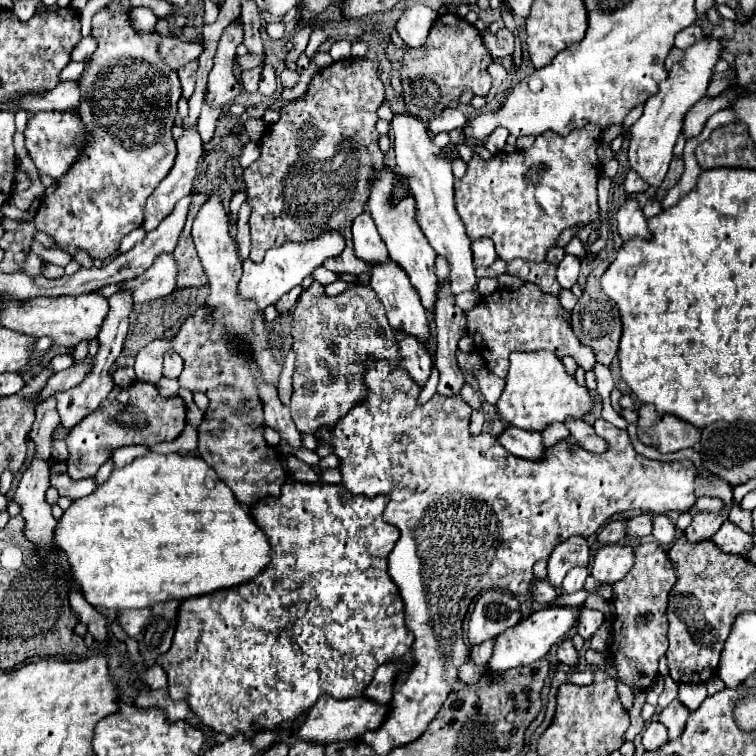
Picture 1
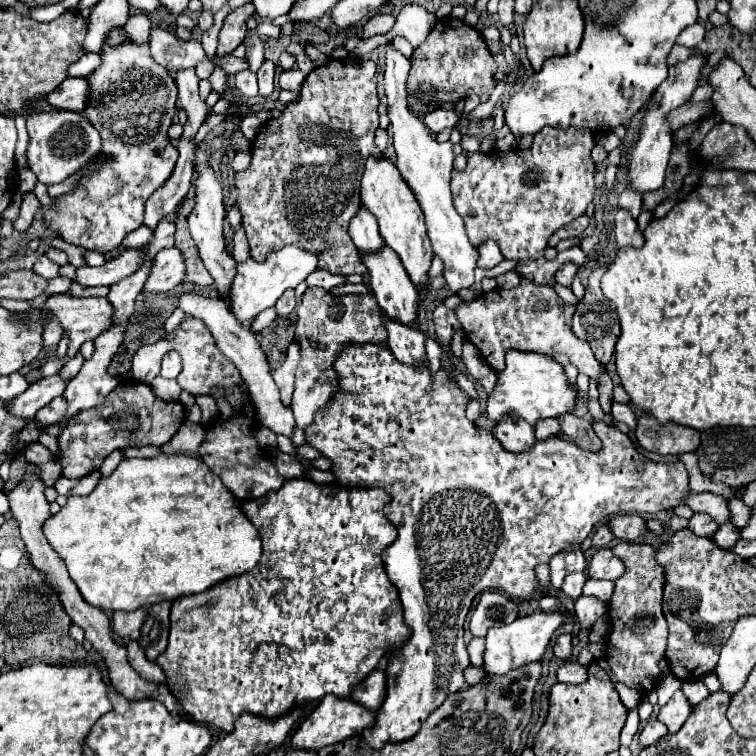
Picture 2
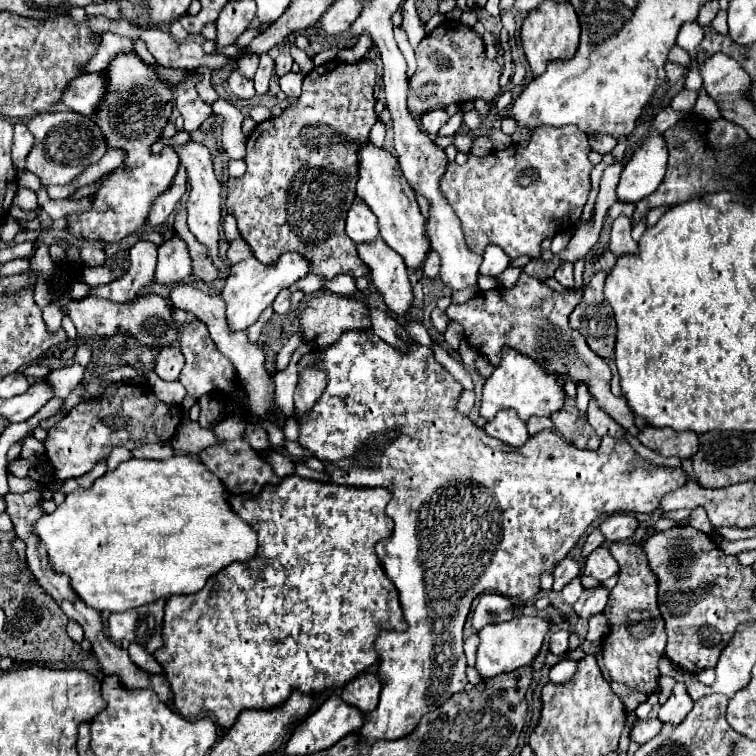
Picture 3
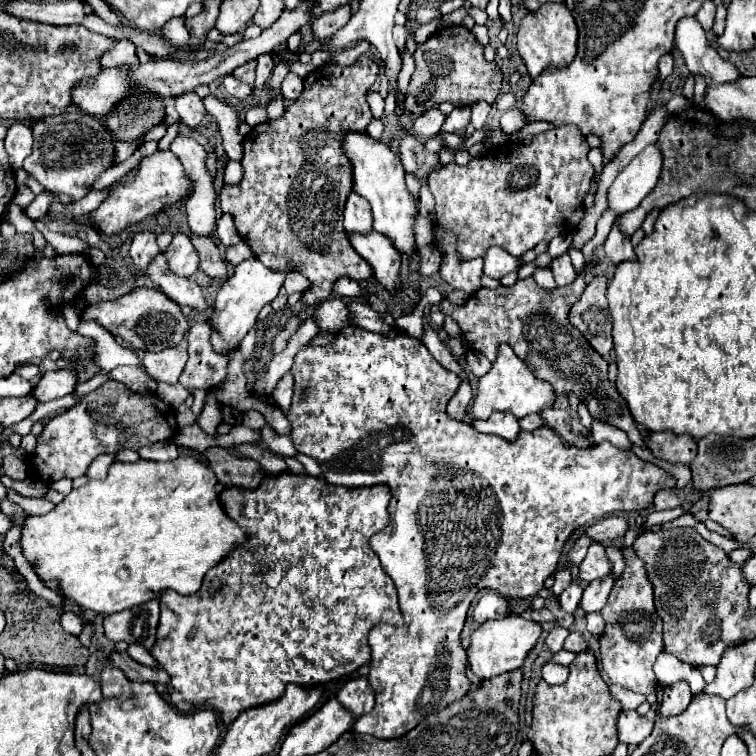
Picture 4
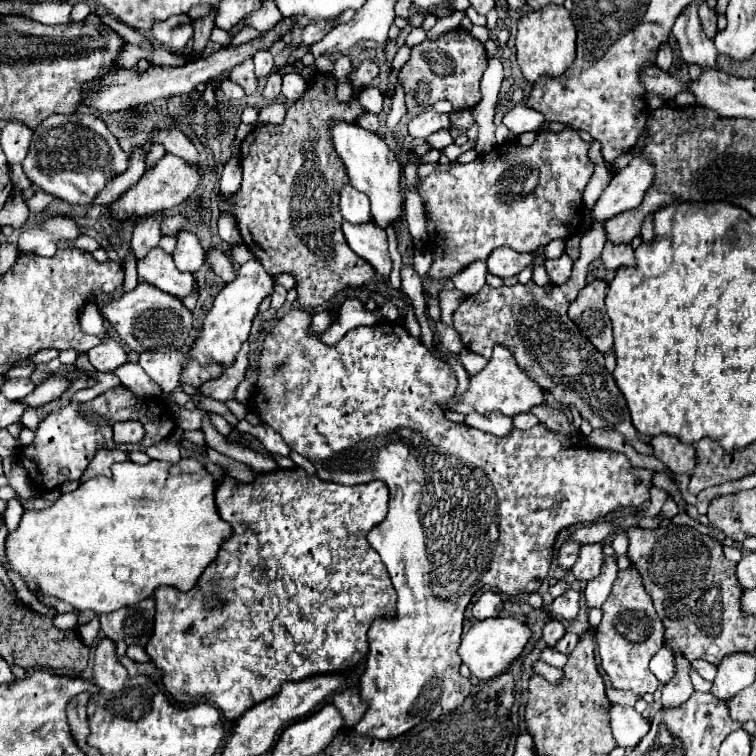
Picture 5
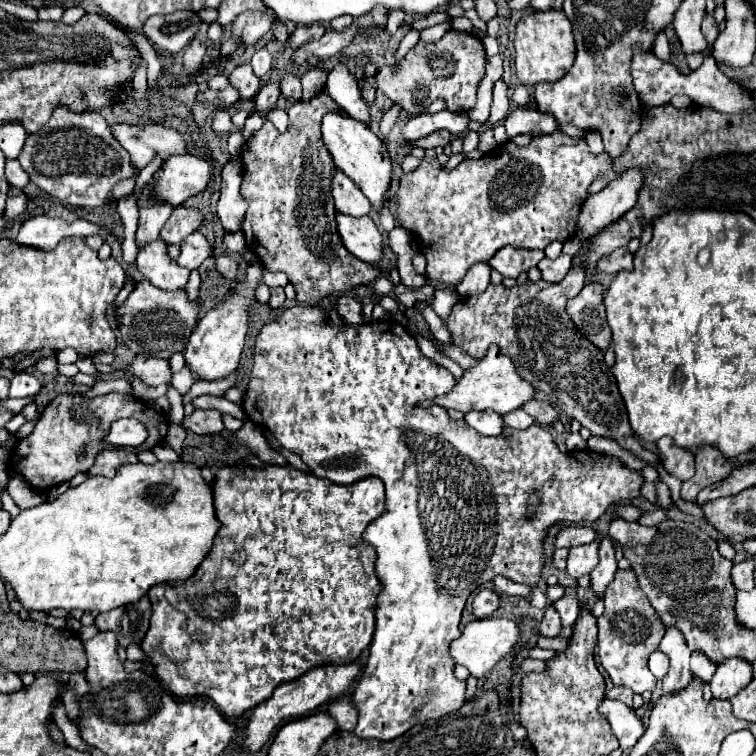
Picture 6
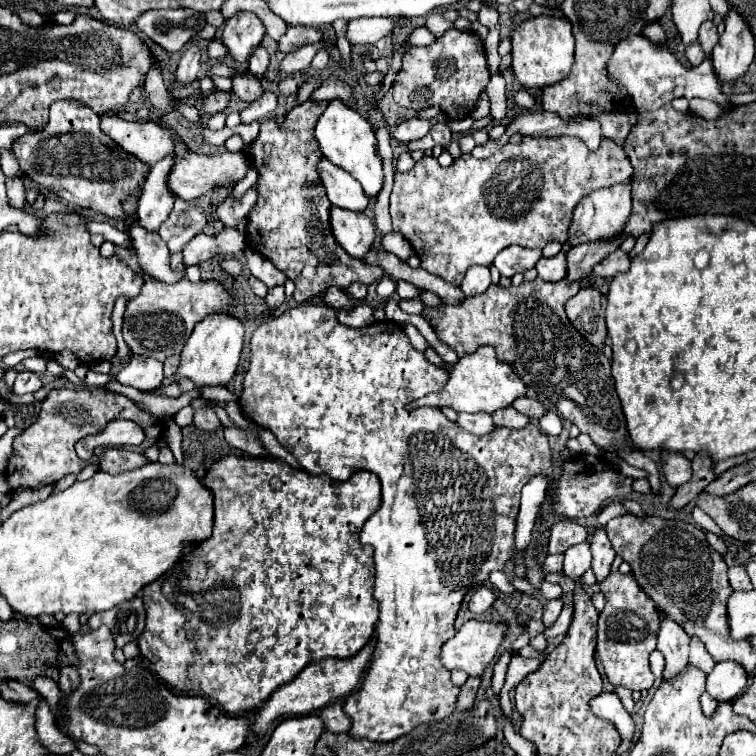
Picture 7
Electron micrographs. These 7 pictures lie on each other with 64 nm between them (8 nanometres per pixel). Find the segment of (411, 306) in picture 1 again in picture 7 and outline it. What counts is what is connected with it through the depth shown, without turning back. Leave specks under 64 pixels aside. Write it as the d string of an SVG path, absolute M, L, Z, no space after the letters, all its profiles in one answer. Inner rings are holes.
M330 208L330 226L334 240L354 258L364 258L372 248L376 228L364 212L348 212L346 208Z

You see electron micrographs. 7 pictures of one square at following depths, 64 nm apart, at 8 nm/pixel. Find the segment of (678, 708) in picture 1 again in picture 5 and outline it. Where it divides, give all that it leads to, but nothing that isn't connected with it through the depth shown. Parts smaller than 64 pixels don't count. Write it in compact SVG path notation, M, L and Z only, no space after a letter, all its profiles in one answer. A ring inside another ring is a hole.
M668 648L668 650L674 654L676 672L674 672L674 678L668 680L662 688L662 704L680 706L694 692L692 682L690 682L690 664L688 660L684 660L684 656L680 656L680 652L676 652L676 648Z

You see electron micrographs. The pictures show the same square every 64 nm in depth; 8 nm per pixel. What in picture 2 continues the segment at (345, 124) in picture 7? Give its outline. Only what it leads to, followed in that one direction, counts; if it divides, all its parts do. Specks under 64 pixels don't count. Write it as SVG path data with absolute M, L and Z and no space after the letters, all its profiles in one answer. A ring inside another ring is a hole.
M370 156L366 160L360 198L362 198L362 204L376 216L378 226L380 226L380 236L384 238L386 246L392 248L400 256L410 280L418 286L426 286L428 268L430 268L434 252L426 234L424 214L422 214L420 204L416 204L414 192L408 188L408 184L404 184L404 178L400 176L396 164L392 164L390 158Z

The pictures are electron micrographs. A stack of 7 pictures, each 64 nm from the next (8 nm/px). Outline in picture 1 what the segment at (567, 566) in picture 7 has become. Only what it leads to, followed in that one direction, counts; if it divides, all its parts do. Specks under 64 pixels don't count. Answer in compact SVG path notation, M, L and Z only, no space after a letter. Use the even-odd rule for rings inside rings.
M608 544L608 546L598 548L590 574L598 582L614 584L614 582L622 580L628 574L632 564L634 564L632 548L620 546L620 544Z

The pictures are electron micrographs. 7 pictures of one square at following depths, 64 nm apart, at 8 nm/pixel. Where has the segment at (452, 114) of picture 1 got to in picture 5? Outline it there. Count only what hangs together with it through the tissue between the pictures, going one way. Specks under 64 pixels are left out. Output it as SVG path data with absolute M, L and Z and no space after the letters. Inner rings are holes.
M424 112L420 116L416 116L414 120L410 120L408 124L408 134L412 138L420 138L424 140L426 136L438 132L438 130L452 130L450 126L450 116L448 114L438 114L438 112Z

